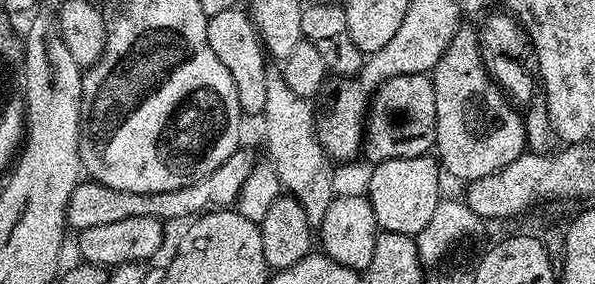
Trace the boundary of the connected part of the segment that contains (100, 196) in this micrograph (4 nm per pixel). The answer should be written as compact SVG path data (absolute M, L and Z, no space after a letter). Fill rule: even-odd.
M237 149L222 166L215 168L215 172L211 172L211 176L171 192L159 194L119 192L92 180L82 180L77 183L75 192L71 194L71 200L67 204L65 221L68 229L73 232L80 232L87 228L96 228L102 224L128 220L133 216L151 216L158 218L163 223L172 224L176 218L189 220L211 210L232 207L243 188L243 180L247 180L247 176L251 176L251 168L255 161L255 155L245 149Z

